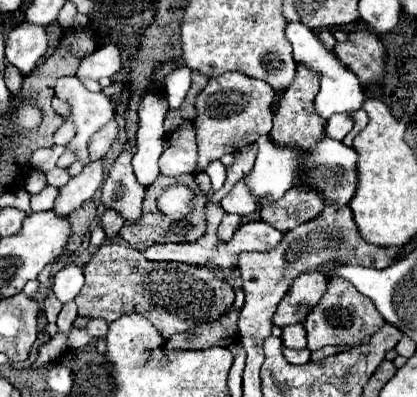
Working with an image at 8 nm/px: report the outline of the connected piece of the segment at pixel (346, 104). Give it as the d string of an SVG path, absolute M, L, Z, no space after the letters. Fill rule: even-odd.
M294 22L294 24L286 26L286 36L294 46L294 62L304 64L306 68L310 68L312 72L316 72L320 76L320 92L318 92L318 96L314 100L314 106L316 106L316 112L322 118L330 118L336 112L354 112L354 110L362 108L362 104L366 100L366 94L364 94L364 88L358 82L356 74L352 74L352 70L348 66L344 66L336 58L336 54L332 50L328 50L320 42L320 38L318 38L318 34L314 30L306 28L300 22ZM328 86L334 86L334 92L328 92Z

